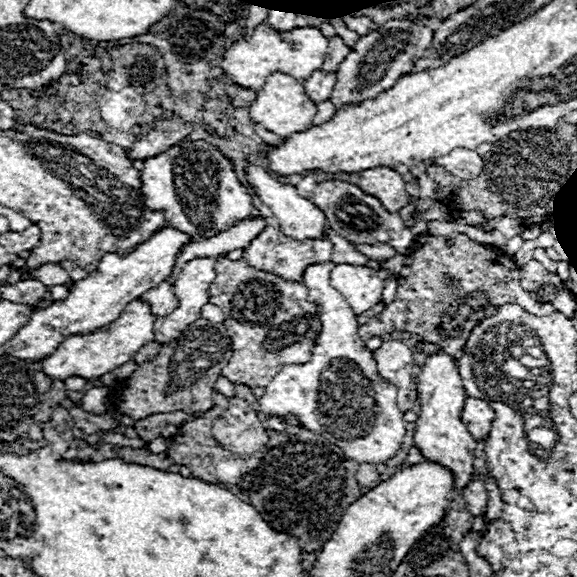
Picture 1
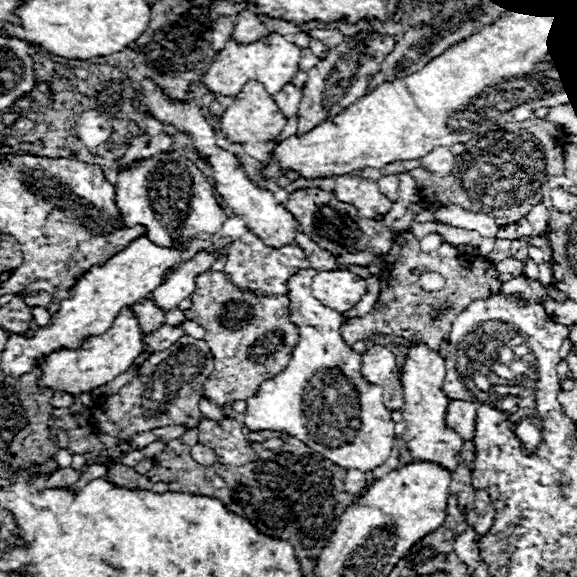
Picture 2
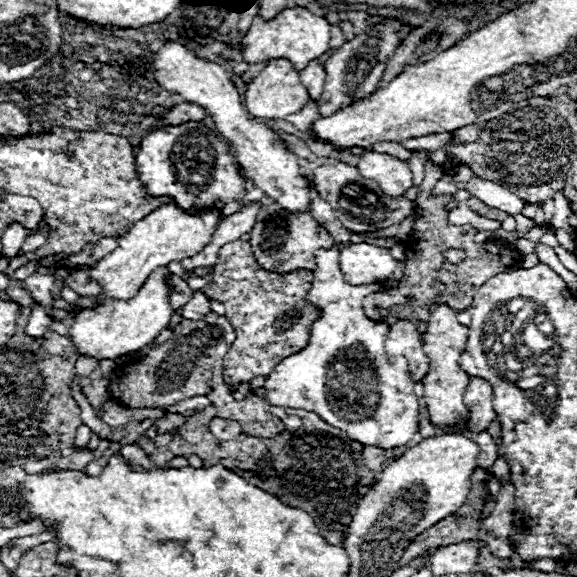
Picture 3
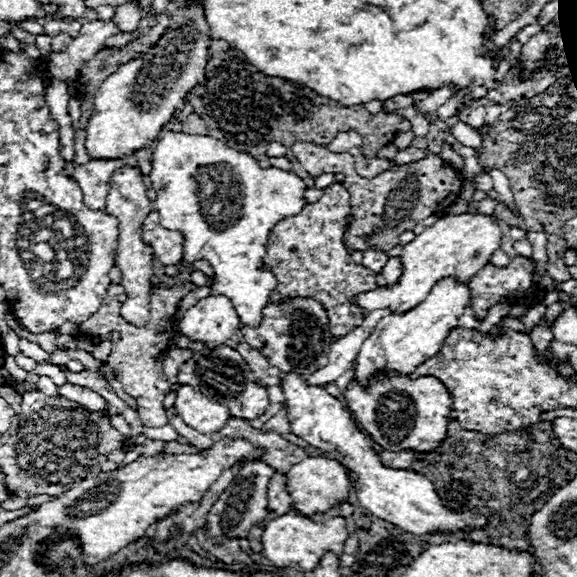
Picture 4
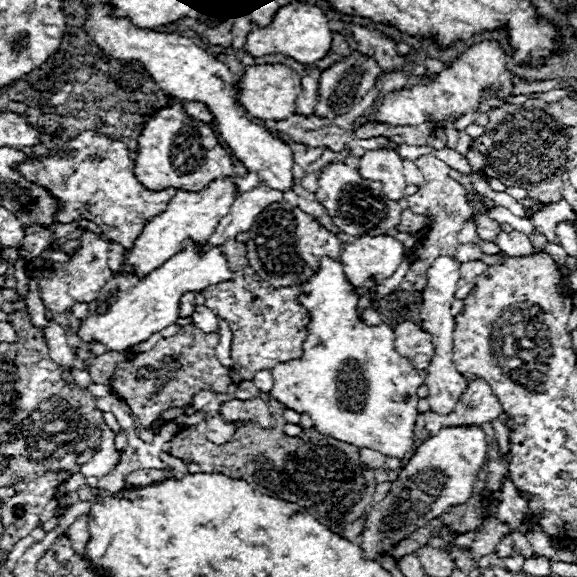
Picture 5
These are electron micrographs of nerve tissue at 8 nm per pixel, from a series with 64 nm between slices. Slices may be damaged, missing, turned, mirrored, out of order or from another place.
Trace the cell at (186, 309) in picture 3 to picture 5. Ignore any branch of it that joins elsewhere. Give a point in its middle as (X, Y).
(204, 318)

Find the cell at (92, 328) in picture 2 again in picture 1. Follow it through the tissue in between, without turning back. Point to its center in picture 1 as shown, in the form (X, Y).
(97, 301)

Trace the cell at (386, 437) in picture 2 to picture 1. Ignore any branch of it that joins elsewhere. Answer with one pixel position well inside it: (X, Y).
(340, 394)

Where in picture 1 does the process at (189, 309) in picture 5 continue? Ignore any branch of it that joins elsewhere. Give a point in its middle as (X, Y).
(163, 302)

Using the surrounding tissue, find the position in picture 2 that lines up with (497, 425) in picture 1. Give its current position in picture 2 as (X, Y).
(484, 426)

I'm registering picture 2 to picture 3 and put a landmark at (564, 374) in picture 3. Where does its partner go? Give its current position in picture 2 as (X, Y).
(542, 396)

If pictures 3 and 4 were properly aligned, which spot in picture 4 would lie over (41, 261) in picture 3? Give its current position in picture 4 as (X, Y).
(537, 301)

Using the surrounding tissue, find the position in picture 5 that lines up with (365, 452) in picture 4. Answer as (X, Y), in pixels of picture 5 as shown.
(222, 121)

